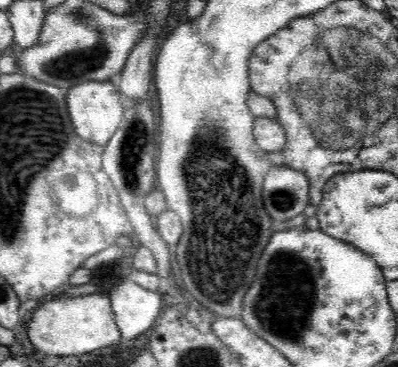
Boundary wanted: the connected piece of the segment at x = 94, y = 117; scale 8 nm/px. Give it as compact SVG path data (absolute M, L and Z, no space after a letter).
M86 81L68 90L66 102L75 133L87 142L107 147L124 116L125 105L119 87L113 86L109 81Z

